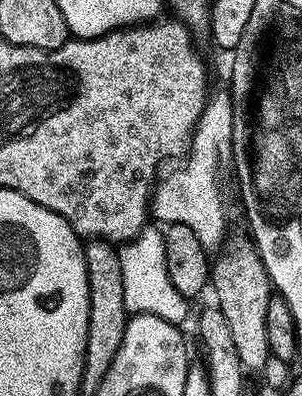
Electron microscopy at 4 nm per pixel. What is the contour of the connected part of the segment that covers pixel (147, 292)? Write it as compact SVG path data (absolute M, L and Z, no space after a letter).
M142 228L134 240L128 241L120 249L123 266L123 302L126 313L155 314L167 322L181 326L189 316L190 301L183 294L179 294L175 286L171 286L171 277L167 275L165 238L162 229L157 228Z

